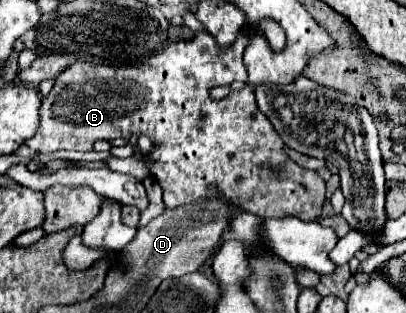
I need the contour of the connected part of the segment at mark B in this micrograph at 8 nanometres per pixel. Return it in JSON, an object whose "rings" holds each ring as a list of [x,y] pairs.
{"rings":[[[250,24],[242,26],[234,46],[218,50],[218,46],[214,46],[214,38],[200,30],[192,40],[172,42],[140,66],[70,64],[58,74],[52,92],[42,100],[40,126],[36,134],[26,140],[26,146],[38,154],[50,154],[58,150],[90,152],[96,140],[129,138],[132,134],[149,136],[154,138],[154,148],[145,160],[151,176],[162,186],[166,208],[200,202],[202,198],[208,198],[208,186],[216,186],[220,198],[226,198],[226,202],[242,206],[244,210],[252,210],[254,214],[262,214],[264,218],[296,216],[304,222],[316,220],[322,214],[326,200],[326,182],[314,170],[300,168],[290,158],[286,174],[286,154],[282,150],[284,142],[278,138],[274,126],[270,126],[270,120],[258,109],[254,89],[245,85],[240,90],[232,90],[222,100],[210,98],[210,90],[214,86],[232,84],[234,80],[246,82],[242,54],[252,32],[254,28]]]}

